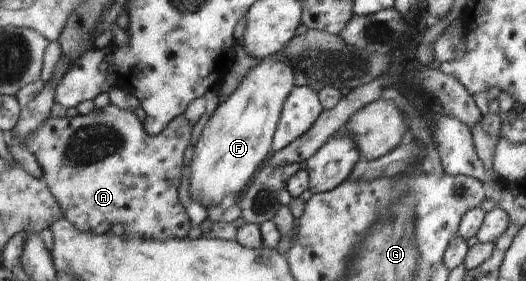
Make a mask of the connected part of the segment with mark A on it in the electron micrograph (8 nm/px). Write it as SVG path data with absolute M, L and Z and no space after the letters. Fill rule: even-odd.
M109 103L102 109L94 108L90 113L86 115L77 115L75 117L49 117L32 135L27 138L25 146L31 154L37 157L38 163L41 165L44 175L43 179L46 180L48 187L53 192L53 196L60 203L60 207L64 209L64 217L76 225L81 232L89 232L92 228L99 226L101 222L112 222L117 224L123 222L125 224L124 230L125 237L149 237L150 239L167 240L172 238L187 237L190 230L189 217L181 205L179 198L177 197L177 190L181 184L181 170L183 170L184 159L187 154L185 148L189 146L191 140L193 124L184 118L183 115L175 117L163 130L156 135L149 134L143 126L143 123L139 121L136 113L128 109L121 109L117 105Z

